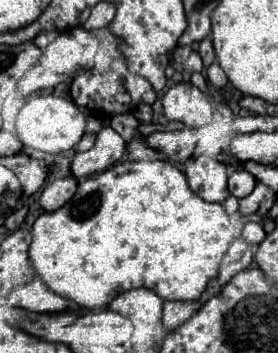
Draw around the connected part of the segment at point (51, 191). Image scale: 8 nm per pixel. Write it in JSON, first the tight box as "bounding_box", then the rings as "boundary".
{"bounding_box":[40,176,76,212],"boundary":[[[68,176],[68,178],[58,178],[52,180],[50,184],[46,184],[46,188],[40,194],[40,204],[46,212],[54,212],[60,206],[64,206],[74,194],[76,194],[76,178]]]}

